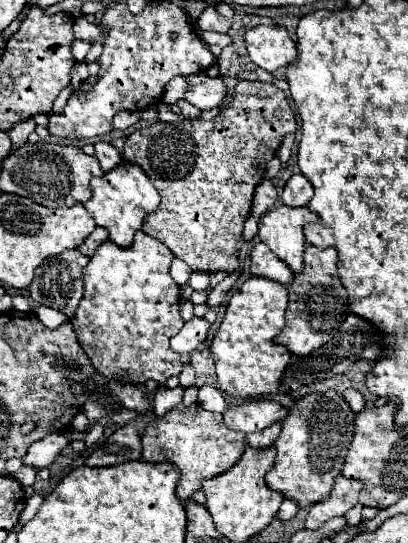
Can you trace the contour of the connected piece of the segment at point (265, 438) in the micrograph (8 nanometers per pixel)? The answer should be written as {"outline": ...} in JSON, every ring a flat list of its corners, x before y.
{"outline":[[273,423,273,425,269,425,267,429,263,429,263,431,259,431,259,433,247,435,247,443,249,443,251,447,265,449,265,447,273,445,273,441,275,441,277,435,279,435,279,431,281,431,281,423]]}

